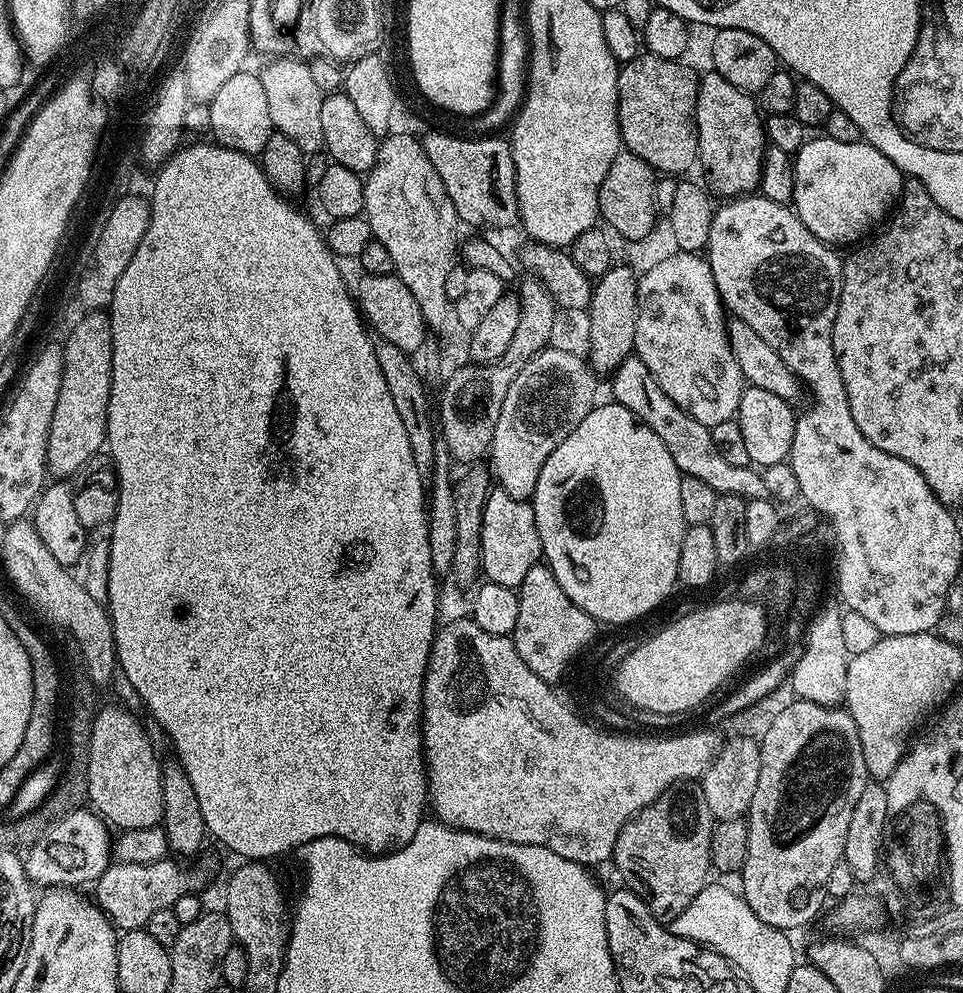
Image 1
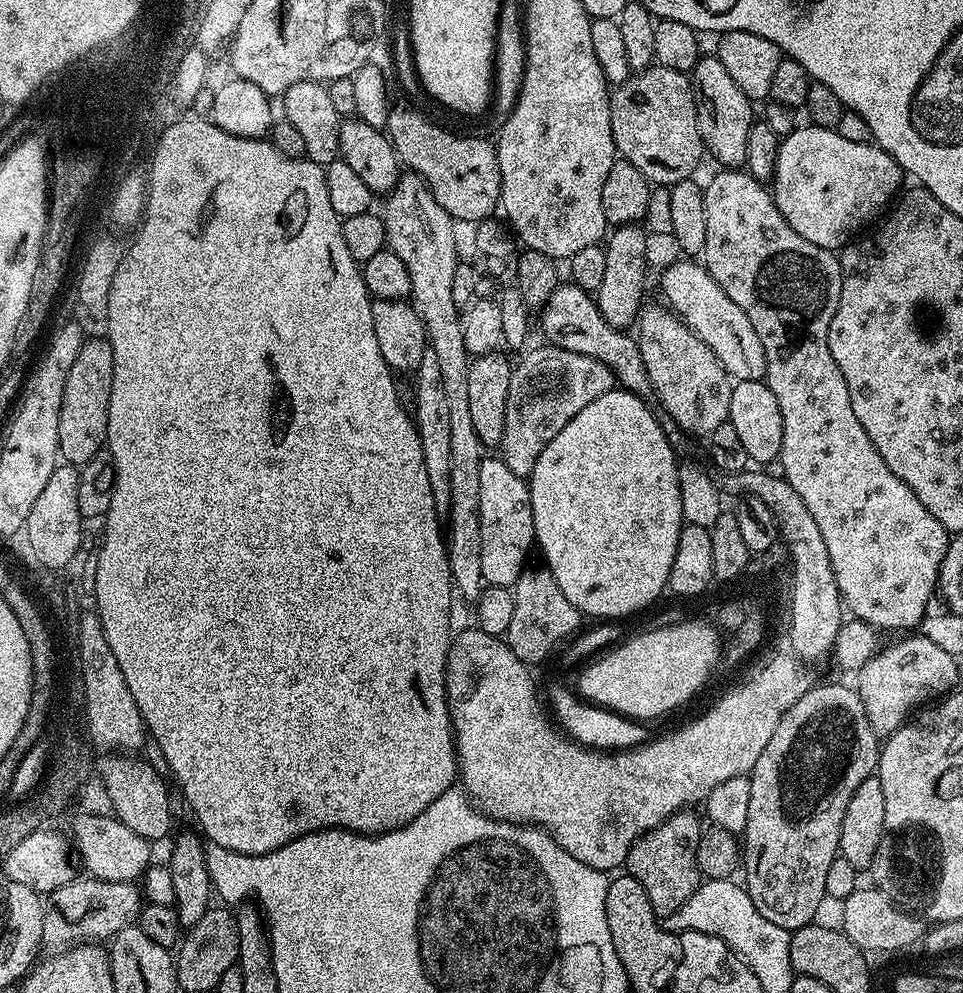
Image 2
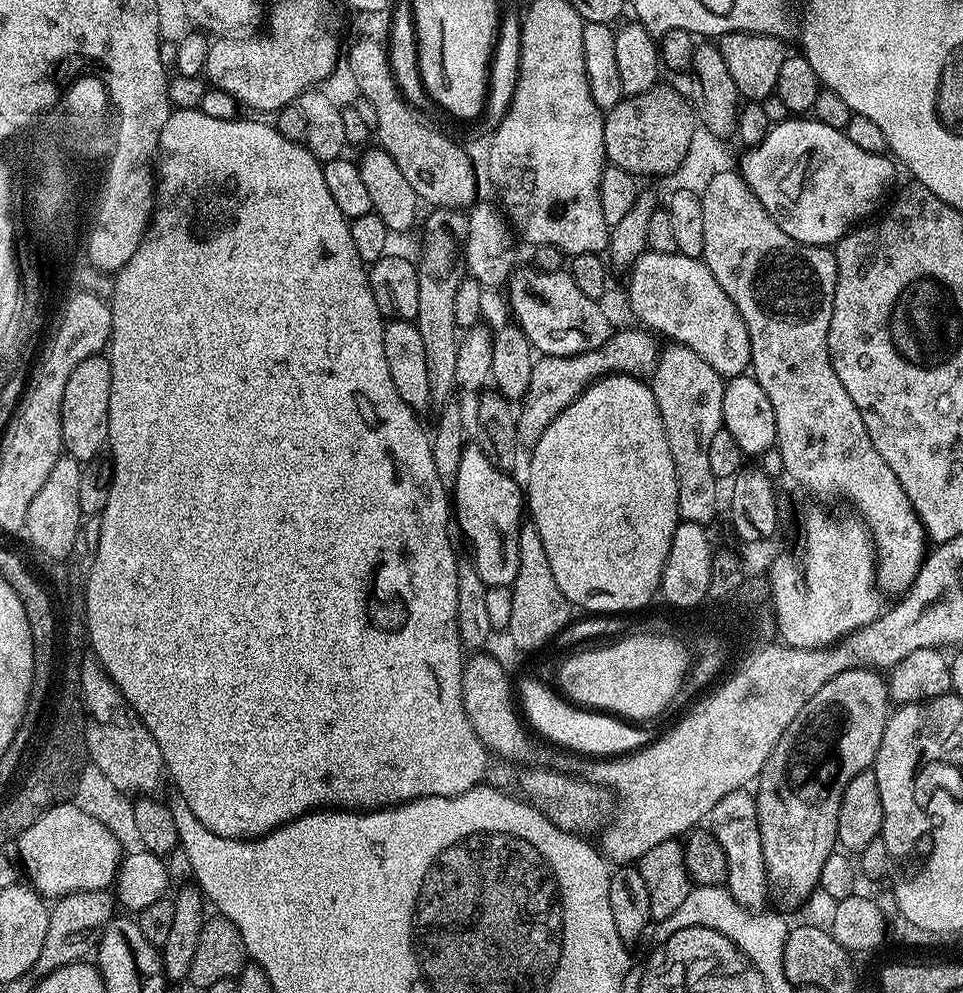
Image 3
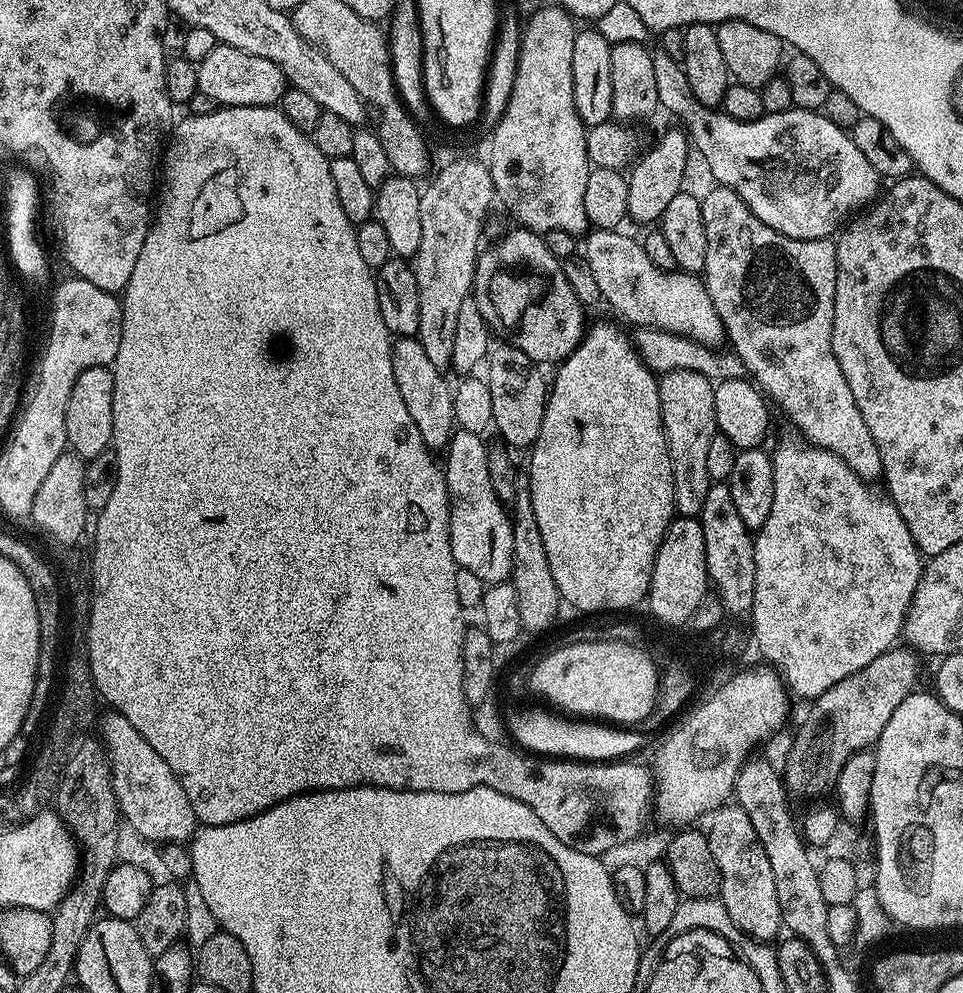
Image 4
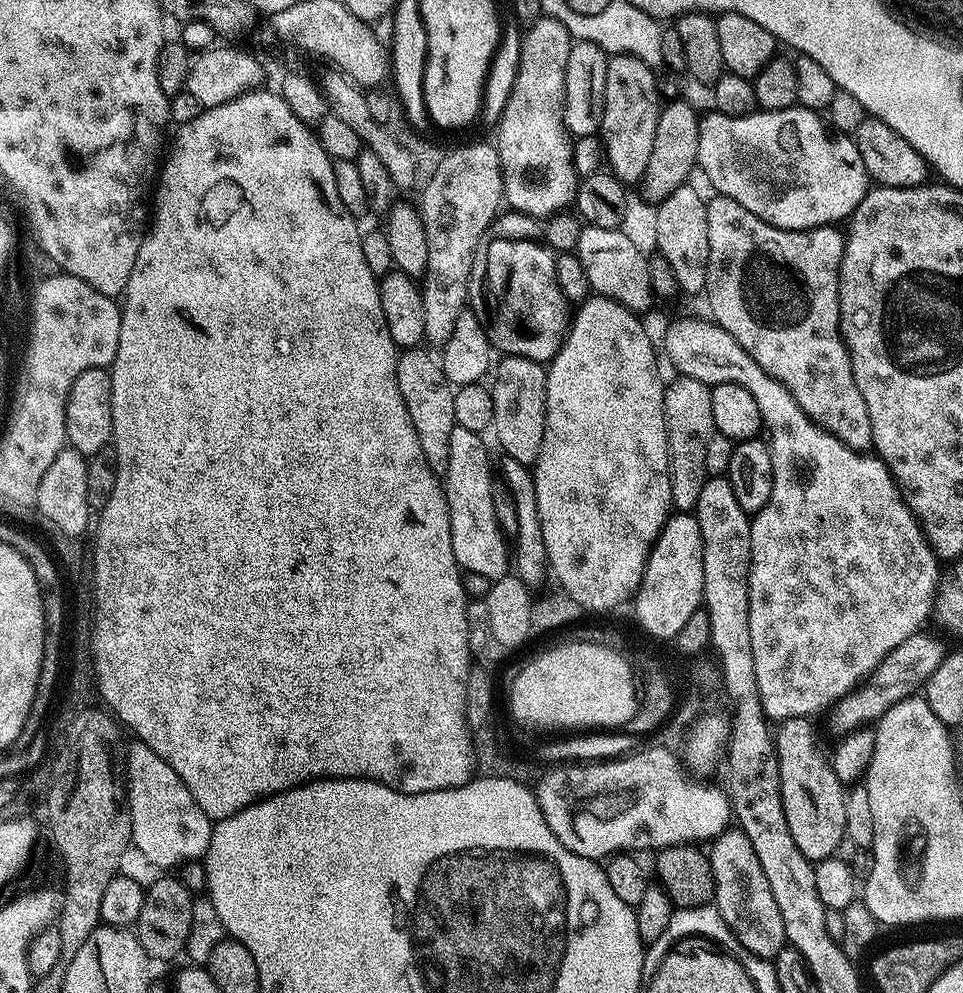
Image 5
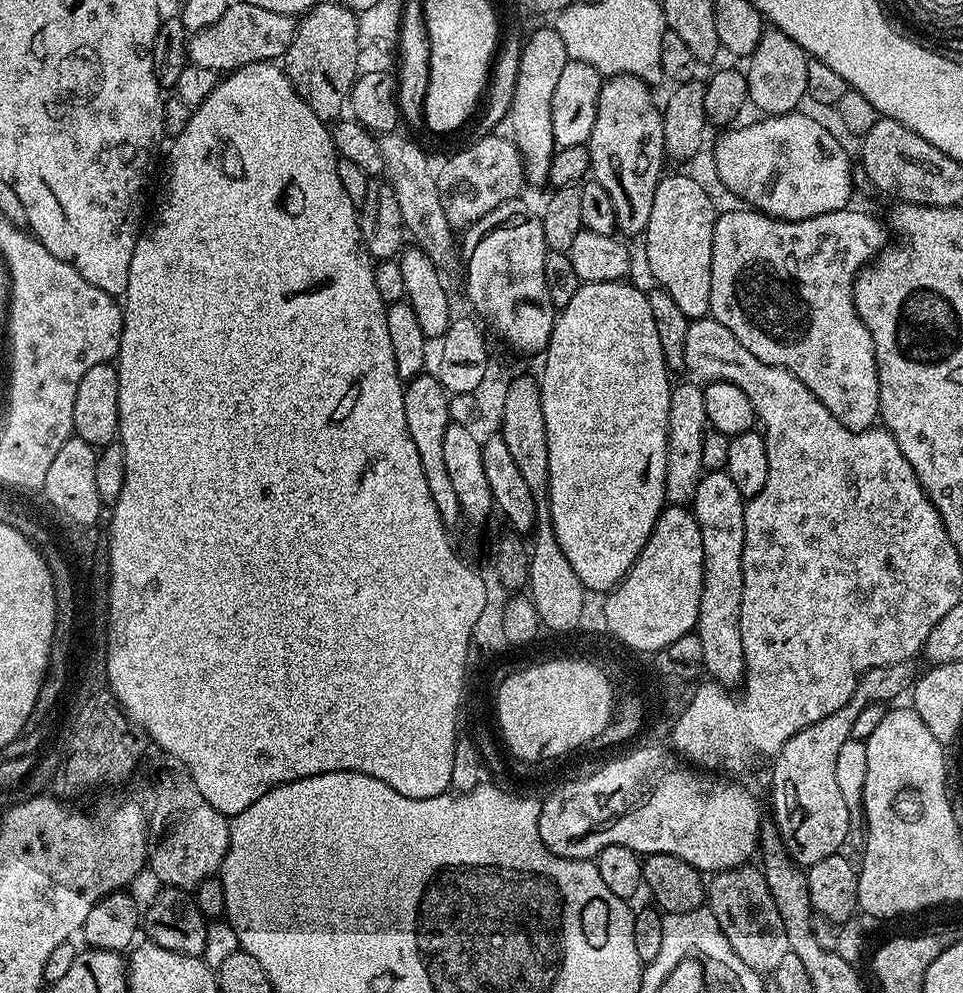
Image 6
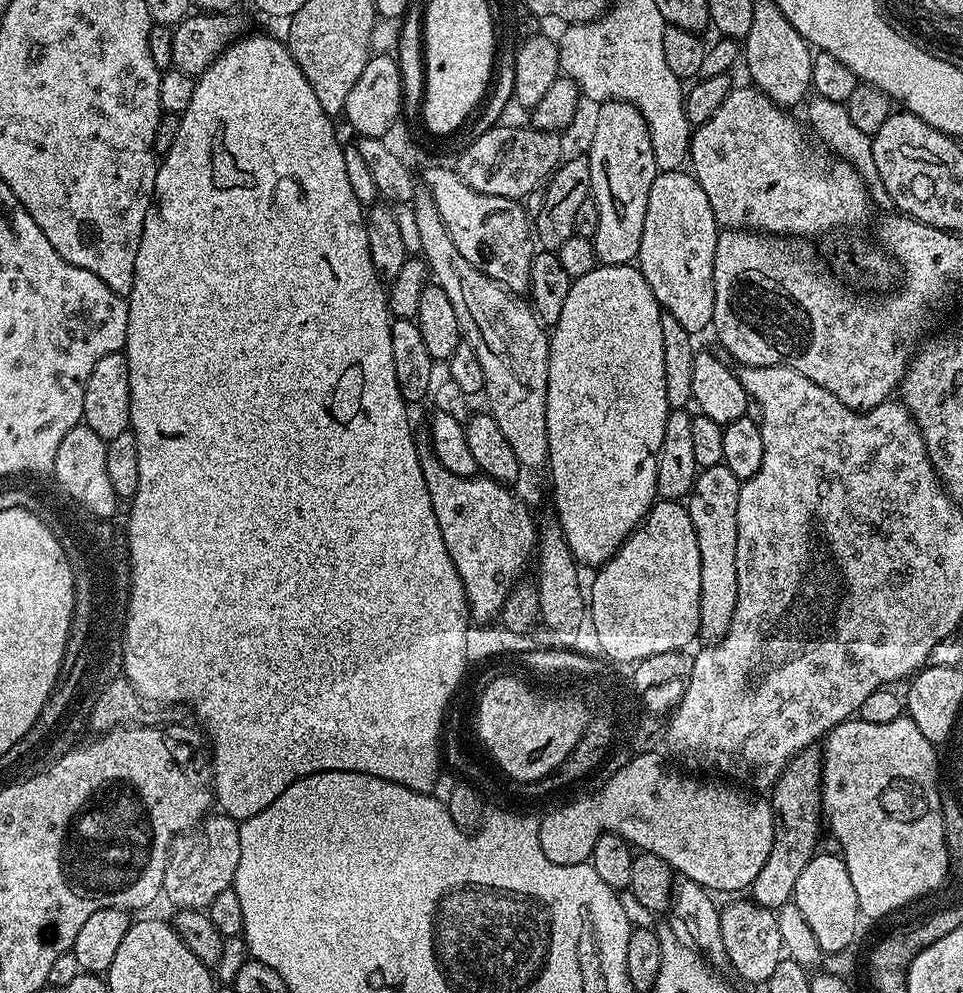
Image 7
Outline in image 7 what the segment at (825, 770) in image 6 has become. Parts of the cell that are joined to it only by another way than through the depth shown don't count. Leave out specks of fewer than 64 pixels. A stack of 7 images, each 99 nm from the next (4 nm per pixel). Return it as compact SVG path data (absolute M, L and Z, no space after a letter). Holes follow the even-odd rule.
M815 747L808 748L804 752L799 752L788 763L784 773L776 779L770 789L770 803L772 813L776 816L776 829L774 846L770 846L770 858L766 858L766 866L758 870L758 878L754 885L754 892L761 896L757 896L761 901L787 901L794 890L794 882L798 882L798 874L806 870L806 862L810 862L821 847L819 846L820 828L822 832L821 771L821 753Z

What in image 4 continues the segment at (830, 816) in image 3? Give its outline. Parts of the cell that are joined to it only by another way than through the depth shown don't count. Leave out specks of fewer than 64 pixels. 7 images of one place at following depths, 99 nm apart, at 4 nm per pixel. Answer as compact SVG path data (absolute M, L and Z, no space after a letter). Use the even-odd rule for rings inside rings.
M893 646L887 652L883 652L870 666L866 666L861 672L856 672L850 678L830 686L826 694L817 696L808 717L800 724L796 737L792 740L792 749L782 764L782 783L793 797L804 796L807 792L828 792L835 789L838 782L838 774L842 774L842 766L846 764L846 758L850 758L856 752L871 749L876 740L886 730L886 722L890 722L890 714L902 706L902 702L917 687L916 679L920 676L920 660L913 649L907 646Z

